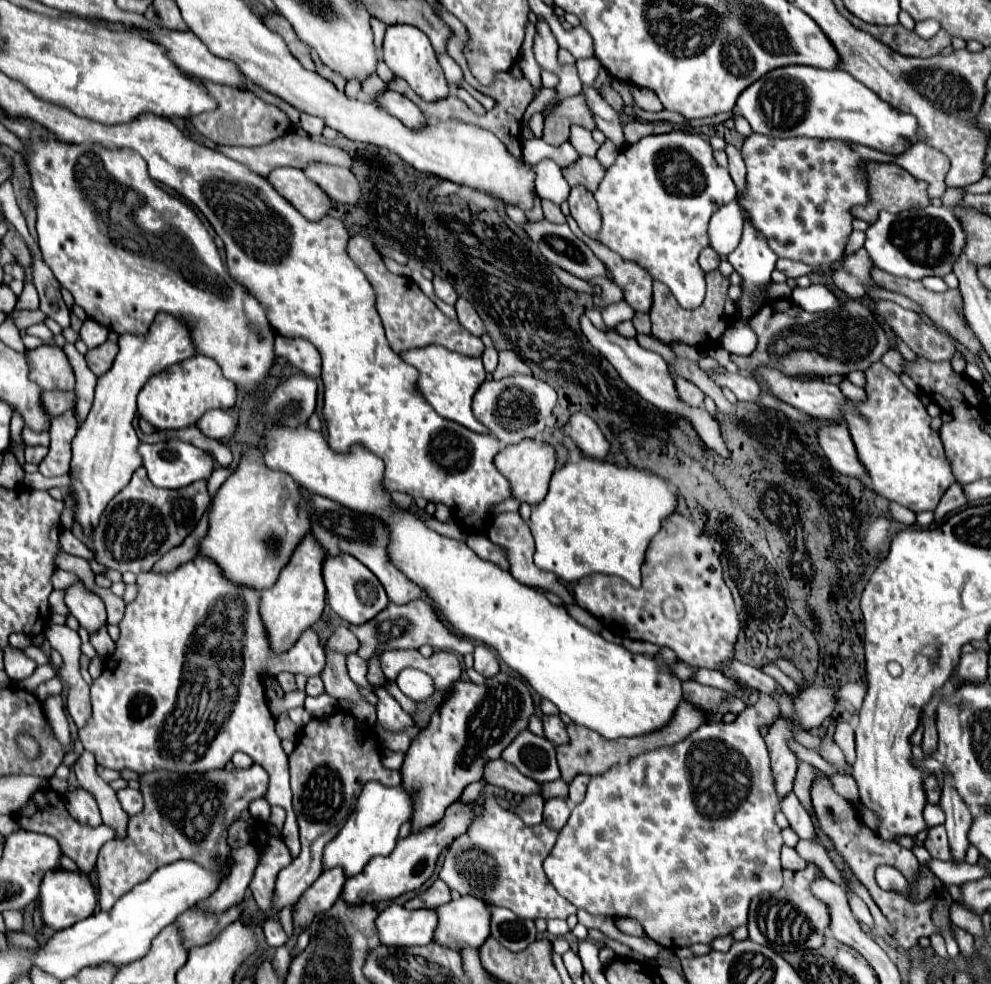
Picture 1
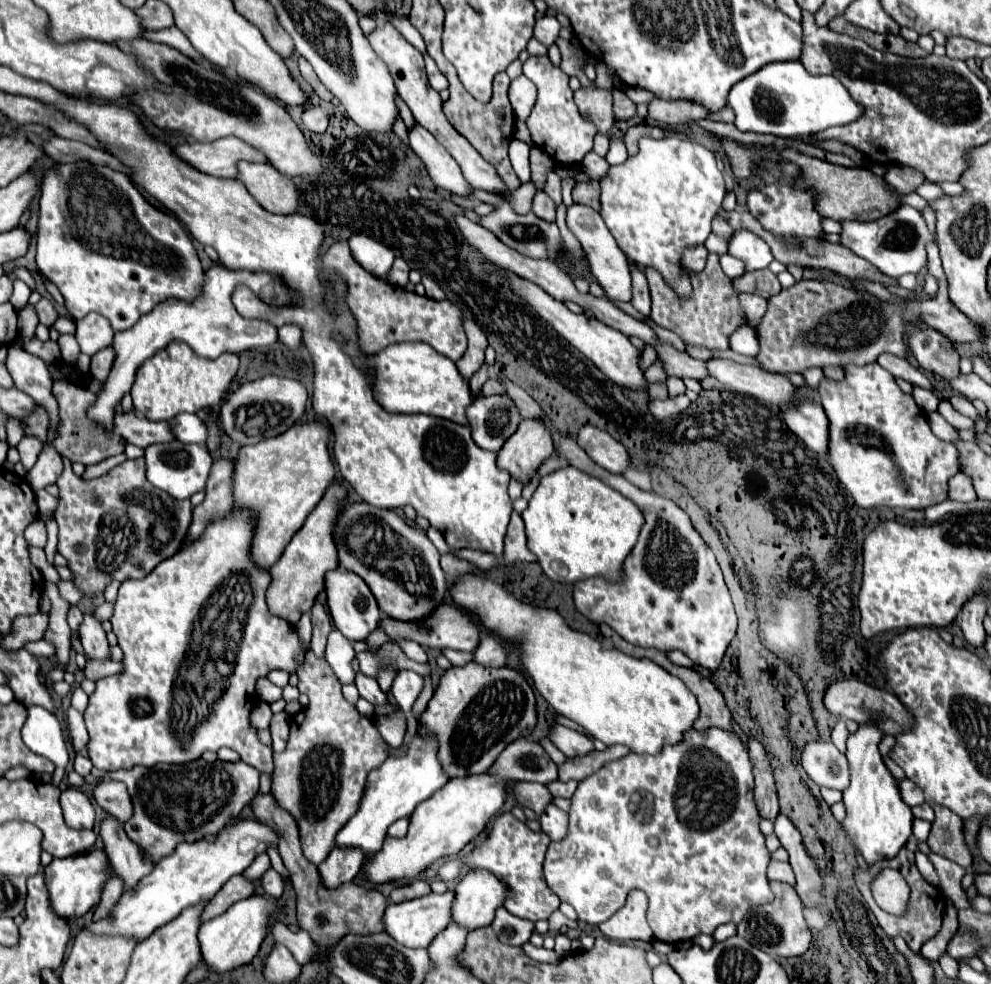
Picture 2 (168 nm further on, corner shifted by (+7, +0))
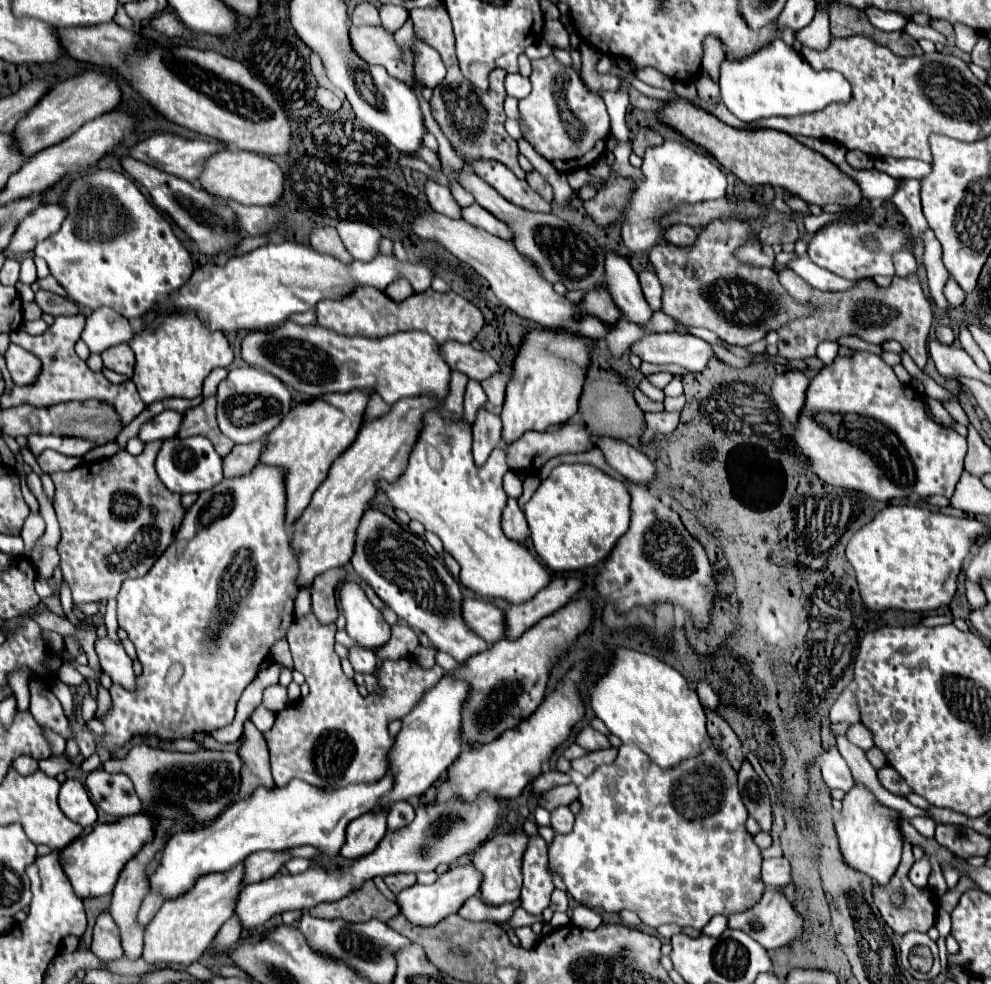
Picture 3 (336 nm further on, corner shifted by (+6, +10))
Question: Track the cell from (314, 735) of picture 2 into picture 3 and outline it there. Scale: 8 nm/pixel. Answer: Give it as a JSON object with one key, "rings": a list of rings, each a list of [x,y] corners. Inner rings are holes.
{"rings":[[[312,613],[296,617],[286,633],[294,669],[306,677],[310,695],[276,713],[274,727],[264,733],[276,785],[286,785],[290,779],[298,777],[316,787],[344,787],[348,783],[364,783],[384,777],[390,767],[388,755],[394,747],[394,737],[388,733],[388,725],[408,715],[424,689],[436,685],[436,679],[444,675],[442,667],[436,665],[424,669],[414,657],[396,661],[384,659],[376,671],[380,689],[362,697],[356,683],[342,673],[340,659],[334,653],[334,635],[336,625],[324,625]]]}

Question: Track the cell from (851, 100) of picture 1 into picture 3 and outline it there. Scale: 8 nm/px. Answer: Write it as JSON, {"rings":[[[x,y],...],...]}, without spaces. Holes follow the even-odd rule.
{"rings":[[[774,39],[764,49],[754,51],[742,59],[724,57],[720,65],[722,101],[740,121],[756,121],[762,117],[790,117],[814,113],[836,101],[850,99],[850,85],[844,75],[836,71],[812,71],[812,67],[782,39]]]}

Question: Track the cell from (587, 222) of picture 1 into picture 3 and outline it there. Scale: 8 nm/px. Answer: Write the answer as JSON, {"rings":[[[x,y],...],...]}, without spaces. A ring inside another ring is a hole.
{"rings":[[[616,253],[606,255],[606,275],[604,275],[604,285],[610,289],[612,299],[624,313],[624,317],[636,325],[646,325],[652,317],[652,309],[648,307],[638,275],[630,267],[626,259],[620,259]]]}

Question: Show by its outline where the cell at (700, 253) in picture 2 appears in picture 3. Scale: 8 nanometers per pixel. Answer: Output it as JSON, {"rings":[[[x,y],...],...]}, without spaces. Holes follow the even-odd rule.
{"rings":[[[672,225],[664,231],[664,239],[672,245],[692,245],[696,241],[696,231],[688,225]]]}

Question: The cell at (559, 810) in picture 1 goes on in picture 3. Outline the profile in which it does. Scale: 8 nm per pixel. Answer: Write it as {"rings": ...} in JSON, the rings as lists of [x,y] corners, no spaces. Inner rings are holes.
{"rings":[[[560,807],[552,811],[552,829],[556,833],[570,833],[574,825],[574,815],[568,807]]]}

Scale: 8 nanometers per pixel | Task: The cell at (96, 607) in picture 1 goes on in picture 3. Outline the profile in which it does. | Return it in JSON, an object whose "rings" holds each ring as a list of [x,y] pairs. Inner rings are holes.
{"rings":[[[108,637],[96,641],[96,653],[100,657],[100,667],[110,675],[112,683],[124,689],[136,689],[136,675],[132,671],[132,659],[126,655],[120,643],[110,641]]]}

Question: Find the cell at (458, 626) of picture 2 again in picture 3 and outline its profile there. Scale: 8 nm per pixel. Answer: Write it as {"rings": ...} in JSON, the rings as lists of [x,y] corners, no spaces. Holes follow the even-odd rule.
{"rings":[[[464,599],[462,605],[464,619],[472,631],[476,631],[490,645],[504,639],[506,635],[506,615],[502,609],[482,599]]]}

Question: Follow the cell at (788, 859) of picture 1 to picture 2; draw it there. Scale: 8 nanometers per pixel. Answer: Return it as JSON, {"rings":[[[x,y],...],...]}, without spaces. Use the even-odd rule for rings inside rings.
{"rings":[[[771,859],[769,869],[767,869],[767,877],[771,881],[783,881],[783,883],[795,885],[795,873],[793,873],[791,865],[783,863],[783,861],[777,861],[777,859]]]}

